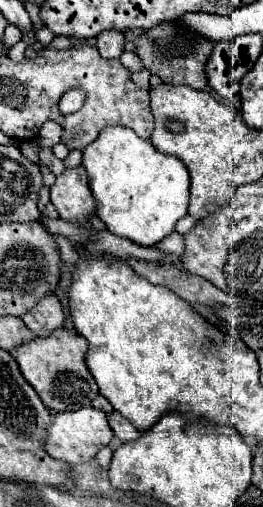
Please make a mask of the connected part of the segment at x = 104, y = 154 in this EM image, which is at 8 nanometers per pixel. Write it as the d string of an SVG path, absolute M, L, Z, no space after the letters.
M107 126L97 136L97 140L83 150L83 168L89 176L89 188L99 202L97 216L107 224L107 230L121 238L129 238L141 246L153 246L161 242L167 234L171 234L177 220L187 214L189 172L185 164L171 154L159 152L151 142L139 138L133 130L125 126Z

